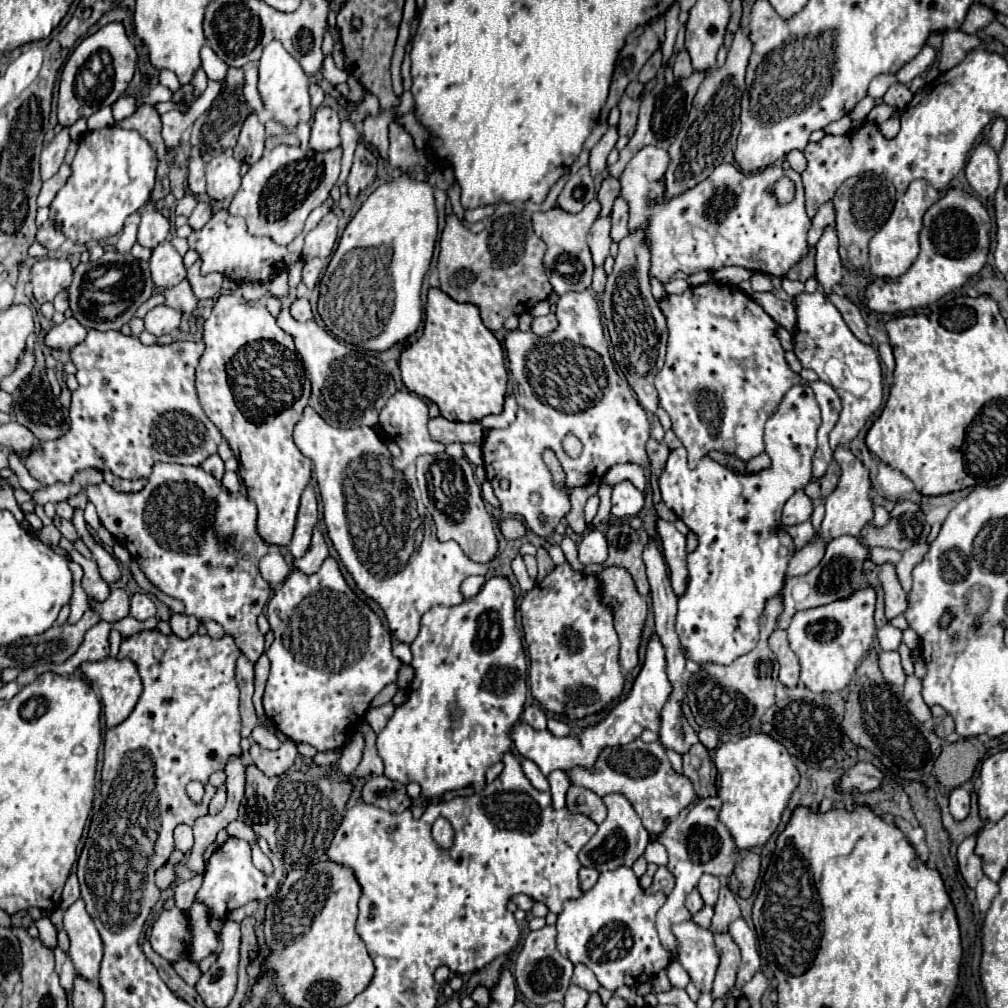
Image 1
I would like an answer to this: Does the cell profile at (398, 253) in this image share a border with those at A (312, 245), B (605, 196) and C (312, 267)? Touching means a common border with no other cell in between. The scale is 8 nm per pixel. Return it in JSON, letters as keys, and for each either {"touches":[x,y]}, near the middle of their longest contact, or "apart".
{"A":{"touches":[335,247]},"B":"apart","C":{"touches":[322,273]}}

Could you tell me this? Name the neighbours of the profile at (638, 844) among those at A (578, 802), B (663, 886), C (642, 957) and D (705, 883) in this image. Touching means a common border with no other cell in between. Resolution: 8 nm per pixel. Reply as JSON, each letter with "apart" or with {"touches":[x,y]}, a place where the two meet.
{"A":{"touches":[606,811]},"B":"apart","C":{"touches":[616,868]},"D":"apart"}

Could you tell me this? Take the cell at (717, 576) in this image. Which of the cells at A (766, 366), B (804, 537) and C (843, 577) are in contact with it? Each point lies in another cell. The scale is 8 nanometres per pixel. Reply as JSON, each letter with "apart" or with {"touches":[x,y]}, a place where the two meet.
{"A":{"touches":[773,413]},"B":{"touches":[790,537]},"C":{"touches":[784,586]}}

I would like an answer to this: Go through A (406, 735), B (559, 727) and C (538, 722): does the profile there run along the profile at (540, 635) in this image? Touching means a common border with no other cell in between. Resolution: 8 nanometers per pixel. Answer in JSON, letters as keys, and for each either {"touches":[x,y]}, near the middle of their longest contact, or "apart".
{"A":{"touches":[524,647]},"B":{"touches":[556,715]},"C":{"touches":[542,706]}}

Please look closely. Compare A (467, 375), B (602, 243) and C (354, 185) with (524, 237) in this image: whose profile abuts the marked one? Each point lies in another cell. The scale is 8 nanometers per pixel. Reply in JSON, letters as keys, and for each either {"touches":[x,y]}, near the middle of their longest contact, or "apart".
{"A":{"touches":[471,304]},"B":"apart","C":"apart"}

